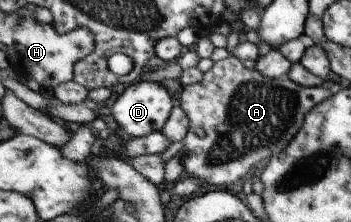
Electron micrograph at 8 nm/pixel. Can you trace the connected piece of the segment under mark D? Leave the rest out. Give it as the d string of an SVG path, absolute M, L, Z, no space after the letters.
M139 81L128 85L116 98L110 115L118 128L133 138L160 131L176 105L160 83Z

